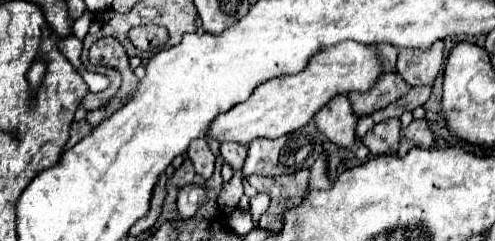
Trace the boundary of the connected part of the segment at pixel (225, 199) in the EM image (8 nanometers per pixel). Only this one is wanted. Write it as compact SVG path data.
M242 170L234 173L234 179L230 183L222 185L220 191L220 207L236 207L238 199L244 194Z

